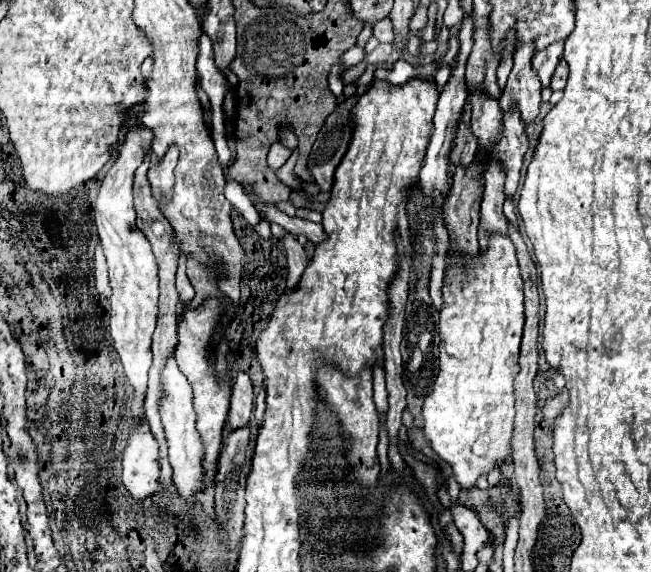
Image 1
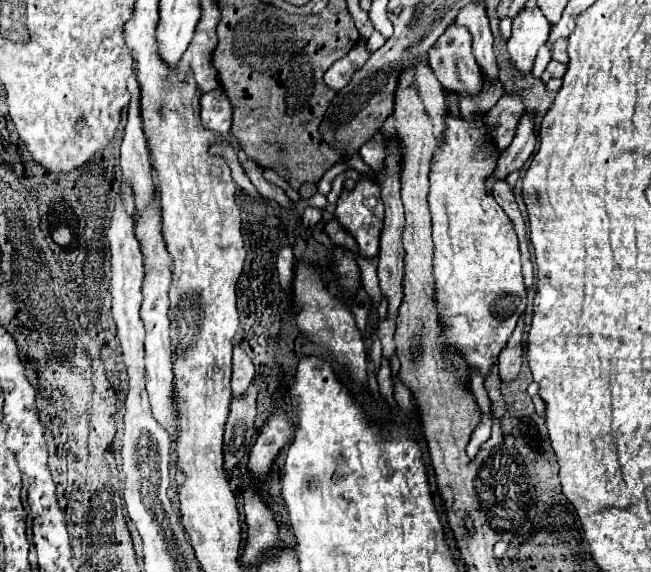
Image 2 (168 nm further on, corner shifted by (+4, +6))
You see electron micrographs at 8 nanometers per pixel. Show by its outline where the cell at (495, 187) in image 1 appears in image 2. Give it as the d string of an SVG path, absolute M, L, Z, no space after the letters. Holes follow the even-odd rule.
M523 115L519 125L517 125L517 131L515 131L515 139L513 143L501 153L499 157L499 163L497 163L497 169L493 173L493 177L487 181L487 187L491 189L493 183L499 179L499 177L507 177L509 173L517 171L523 167L523 163L533 155L535 151L535 143L537 143L537 137L535 137L535 119L533 115Z

